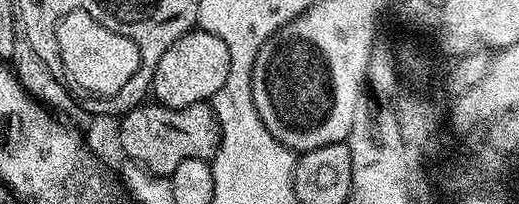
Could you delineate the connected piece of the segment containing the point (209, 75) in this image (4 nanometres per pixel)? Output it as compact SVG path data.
M196 28L181 36L181 40L161 56L161 64L157 64L157 72L151 81L151 90L156 103L176 110L210 100L217 88L225 84L225 76L229 76L229 48L225 40L213 36L208 30Z

